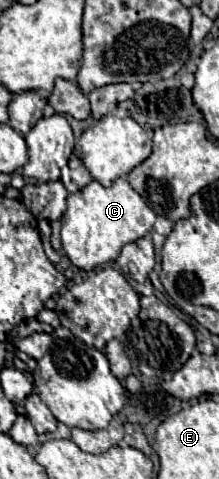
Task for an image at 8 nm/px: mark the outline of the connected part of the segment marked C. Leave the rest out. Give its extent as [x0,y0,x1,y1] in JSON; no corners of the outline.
[62,179,156,271]

